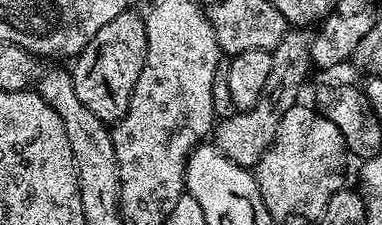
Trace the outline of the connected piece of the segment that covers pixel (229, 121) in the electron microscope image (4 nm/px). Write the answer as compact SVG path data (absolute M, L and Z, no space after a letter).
M288 29L285 37L281 37L281 45L277 45L274 51L271 52L273 66L269 68L269 77L265 80L265 89L261 93L261 101L257 101L257 105L253 105L253 109L236 111L235 114L219 119L216 122L213 128L213 142L217 149L221 149L221 153L225 157L229 157L229 161L248 169L254 169L258 167L261 157L265 157L265 153L273 145L273 141L277 137L277 129L281 125L281 117L285 117L285 113L289 113L289 109L293 109L300 102L299 90L302 89L303 82L307 79L307 74L313 71L311 62L312 38L313 35L310 30Z

